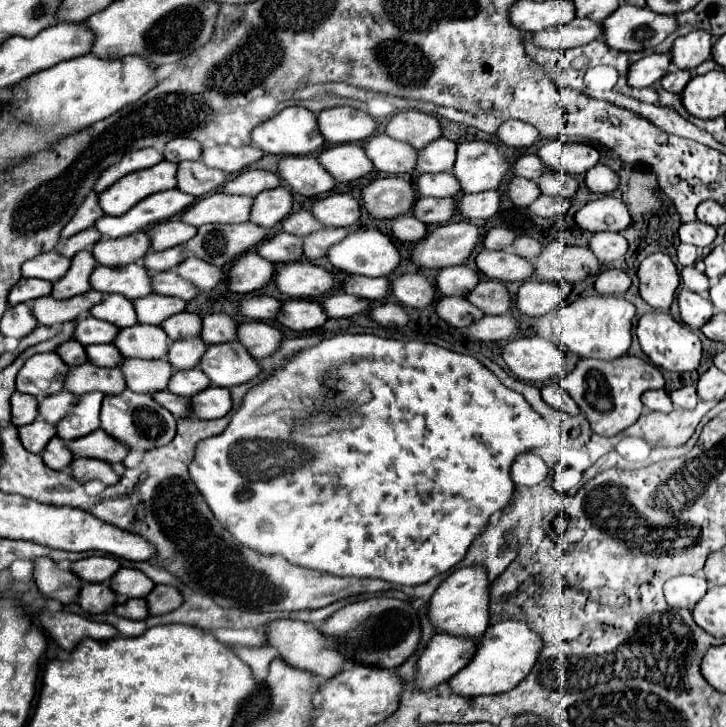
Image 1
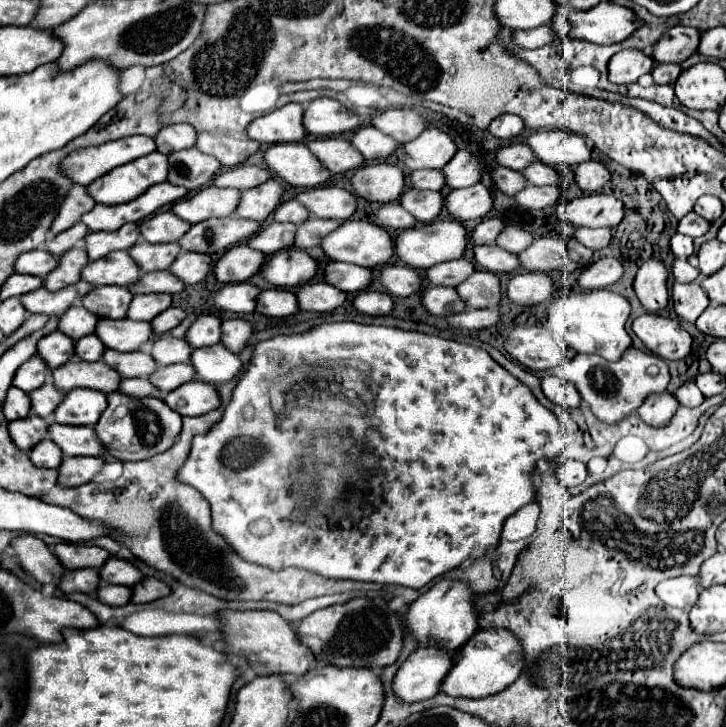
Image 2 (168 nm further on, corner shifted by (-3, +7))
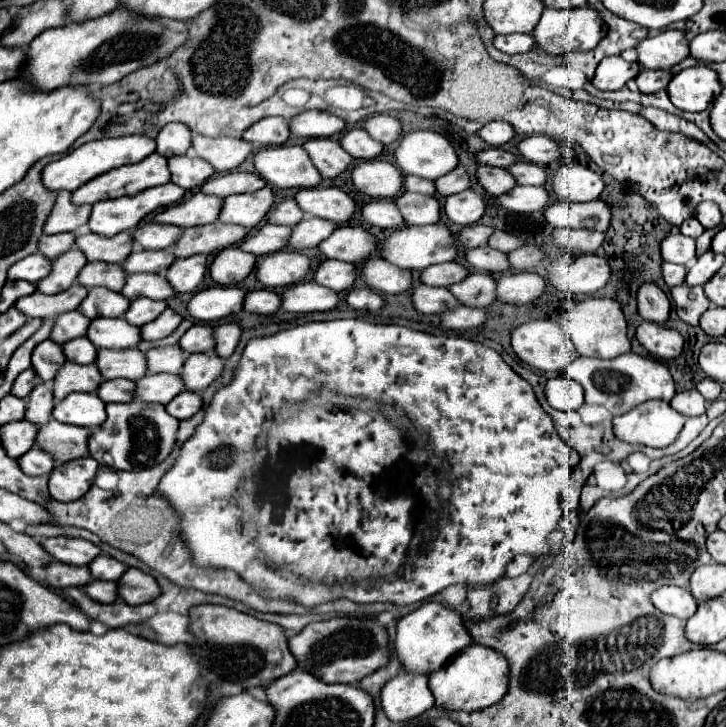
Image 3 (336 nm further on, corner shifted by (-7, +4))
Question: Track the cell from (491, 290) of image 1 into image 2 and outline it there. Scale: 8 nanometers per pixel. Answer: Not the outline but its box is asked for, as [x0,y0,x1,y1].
[456,271,500,303]

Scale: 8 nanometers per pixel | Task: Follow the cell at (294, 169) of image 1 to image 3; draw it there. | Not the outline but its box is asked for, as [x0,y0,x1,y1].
[254,144,322,188]

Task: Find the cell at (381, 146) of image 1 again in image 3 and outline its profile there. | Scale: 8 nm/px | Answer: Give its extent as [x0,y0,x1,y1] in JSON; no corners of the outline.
[340,128,384,160]

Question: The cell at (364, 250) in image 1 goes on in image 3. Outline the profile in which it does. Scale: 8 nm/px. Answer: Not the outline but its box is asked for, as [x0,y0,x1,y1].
[318,226,376,264]

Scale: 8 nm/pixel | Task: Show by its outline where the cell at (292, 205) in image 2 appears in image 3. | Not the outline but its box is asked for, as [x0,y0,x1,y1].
[268,198,304,226]

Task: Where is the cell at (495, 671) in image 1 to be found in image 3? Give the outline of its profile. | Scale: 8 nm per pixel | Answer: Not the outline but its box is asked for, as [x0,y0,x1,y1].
[430,644,510,710]

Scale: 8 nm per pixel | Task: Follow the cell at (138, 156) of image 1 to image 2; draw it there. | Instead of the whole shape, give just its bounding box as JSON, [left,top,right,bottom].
[60,135,156,185]

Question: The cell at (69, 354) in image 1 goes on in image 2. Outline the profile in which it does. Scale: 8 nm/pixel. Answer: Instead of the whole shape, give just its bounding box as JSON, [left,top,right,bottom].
[38,331,74,369]

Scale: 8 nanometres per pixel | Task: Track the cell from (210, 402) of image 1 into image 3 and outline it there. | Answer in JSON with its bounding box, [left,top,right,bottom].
[166,392,202,420]

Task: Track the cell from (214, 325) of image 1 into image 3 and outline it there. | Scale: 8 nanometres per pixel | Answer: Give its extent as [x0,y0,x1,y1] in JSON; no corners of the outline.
[180,324,214,354]

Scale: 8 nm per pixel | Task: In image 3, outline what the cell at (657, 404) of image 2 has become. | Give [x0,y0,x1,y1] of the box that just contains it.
[612,400,686,448]

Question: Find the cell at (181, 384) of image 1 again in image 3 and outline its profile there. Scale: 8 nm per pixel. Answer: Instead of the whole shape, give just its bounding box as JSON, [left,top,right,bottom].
[136,374,182,404]

